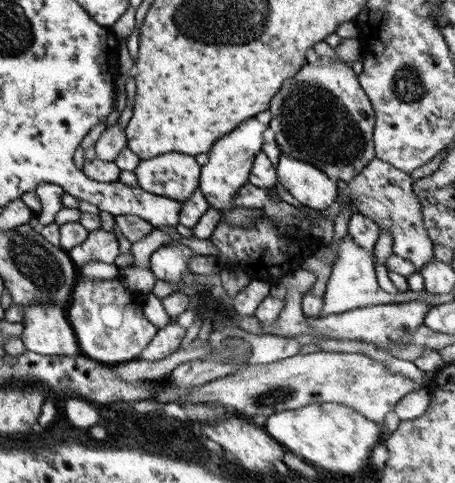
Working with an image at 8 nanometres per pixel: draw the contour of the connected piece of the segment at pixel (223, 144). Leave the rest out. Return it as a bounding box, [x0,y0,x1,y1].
[199,111,272,211]

